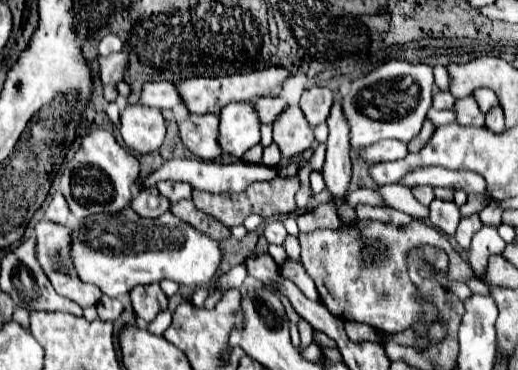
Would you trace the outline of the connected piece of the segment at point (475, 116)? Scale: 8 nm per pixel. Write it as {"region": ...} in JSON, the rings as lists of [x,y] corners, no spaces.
{"region":[[[473,96],[458,99],[455,102],[456,121],[461,126],[484,126],[485,115],[479,110]]]}

